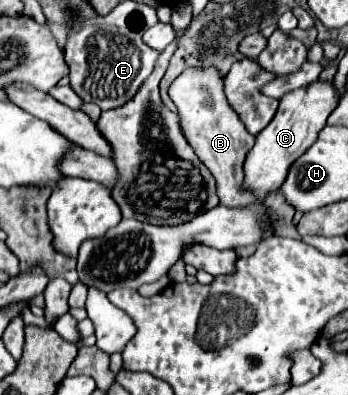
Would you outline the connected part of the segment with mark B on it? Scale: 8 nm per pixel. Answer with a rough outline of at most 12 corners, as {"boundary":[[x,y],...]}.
{"boundary":[[215,67],[169,87],[183,131],[225,207],[259,203],[243,187],[255,137]]}

